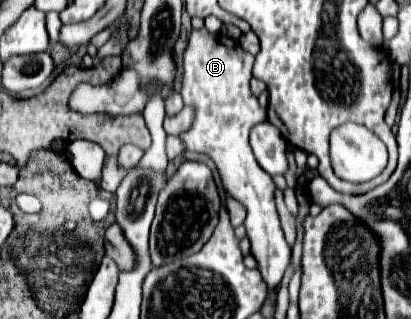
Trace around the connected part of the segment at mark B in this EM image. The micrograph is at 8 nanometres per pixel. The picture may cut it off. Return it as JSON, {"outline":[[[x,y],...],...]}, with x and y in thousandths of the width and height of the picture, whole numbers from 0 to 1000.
{"outline":[[[501,88],[472,94],[448,163],[448,251],[438,295],[448,307],[448,326],[477,332],[477,376],[467,401],[438,433],[448,439],[453,470],[506,483],[521,502],[540,583],[599,646],[603,677],[594,690],[594,708],[613,765],[608,784],[628,821],[637,878],[652,897],[652,922],[667,928],[706,821],[706,771],[691,752],[681,683],[667,646],[672,583],[657,545],[628,520],[603,451],[608,401],[647,376],[647,339],[637,339],[628,326],[628,307],[608,288],[613,207],[618,176],[599,163],[574,125],[545,107],[516,113]]]}

